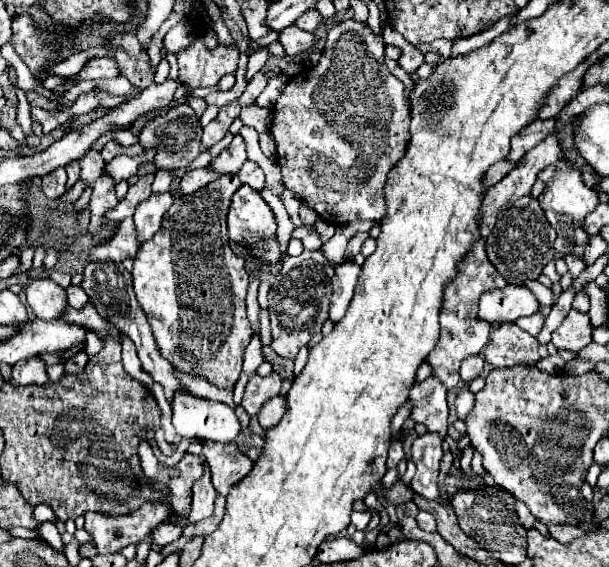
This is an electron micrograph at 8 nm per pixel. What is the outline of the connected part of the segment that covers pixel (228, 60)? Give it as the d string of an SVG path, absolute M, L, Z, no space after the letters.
M198 23L198 37L194 45L188 45L176 53L180 67L180 83L186 89L214 87L224 75L234 73L238 67L240 51L224 43L218 43L216 49L208 49L204 43L204 29L206 23Z

